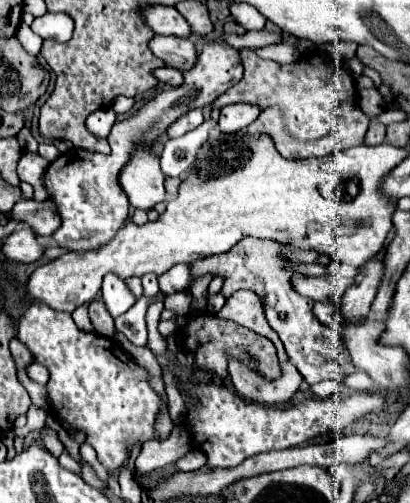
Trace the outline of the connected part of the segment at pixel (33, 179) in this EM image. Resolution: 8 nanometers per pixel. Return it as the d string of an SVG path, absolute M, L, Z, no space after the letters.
M25 153L21 157L21 161L19 161L19 169L17 169L19 179L25 181L25 183L29 183L29 185L33 185L33 191L35 191L33 199L35 201L45 201L49 197L47 191L45 191L45 187L43 187L45 185L43 175L45 175L47 167L49 167L49 161L45 161L37 153Z

